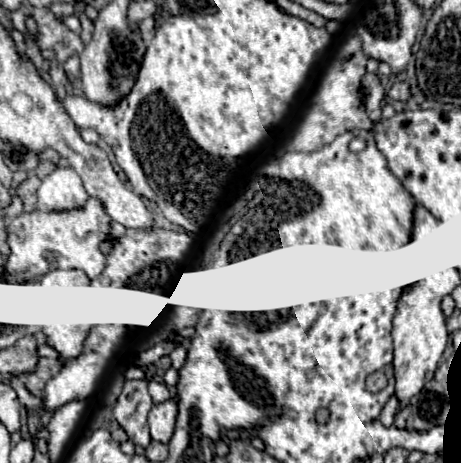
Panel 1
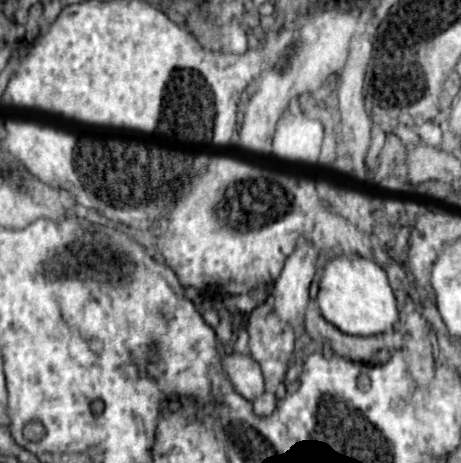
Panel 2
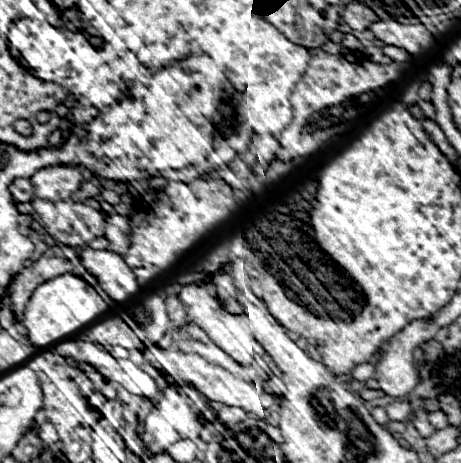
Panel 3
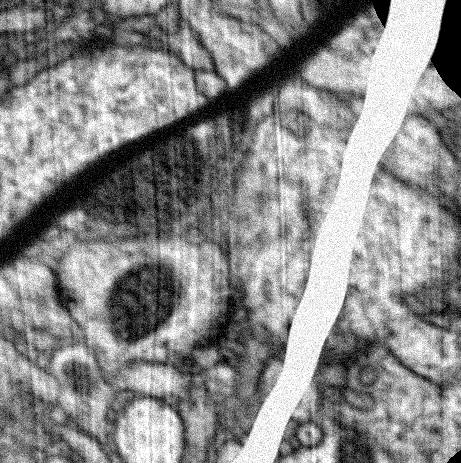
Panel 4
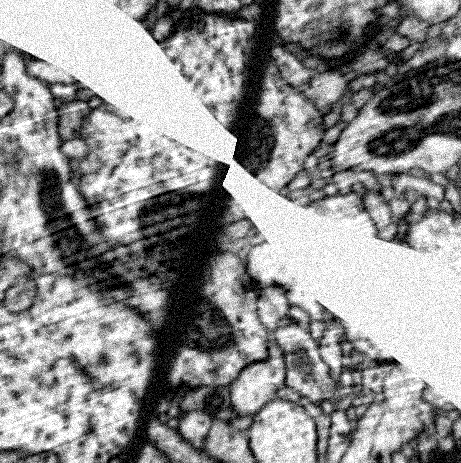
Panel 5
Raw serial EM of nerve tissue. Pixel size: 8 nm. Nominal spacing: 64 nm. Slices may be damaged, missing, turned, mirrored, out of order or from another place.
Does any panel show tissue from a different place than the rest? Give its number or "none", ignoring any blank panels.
none

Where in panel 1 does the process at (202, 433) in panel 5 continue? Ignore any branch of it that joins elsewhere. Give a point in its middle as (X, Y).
(131, 408)

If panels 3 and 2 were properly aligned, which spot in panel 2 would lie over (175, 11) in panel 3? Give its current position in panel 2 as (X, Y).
(34, 350)

